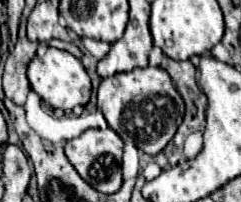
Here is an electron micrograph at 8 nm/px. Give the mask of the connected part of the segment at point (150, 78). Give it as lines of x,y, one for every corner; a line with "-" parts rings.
145,67
145,69
133,69
129,73
117,73
113,77
105,77
99,85
99,93
97,93
97,107
101,109
101,113
105,115
109,127
123,139
129,141
133,139
133,143
143,149
149,155
157,155
159,151
165,149
165,145
171,141
171,137
175,135
179,123
183,121
183,113
185,113
185,105
181,95
177,93
169,73
161,67

